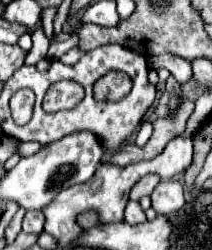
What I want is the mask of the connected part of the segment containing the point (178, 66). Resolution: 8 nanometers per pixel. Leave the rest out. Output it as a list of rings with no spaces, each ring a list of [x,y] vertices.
[[[159,55],[148,58],[151,68],[157,70],[161,68],[167,69],[179,83],[187,83],[193,77],[193,69],[191,63],[187,59],[175,57],[175,55]]]

